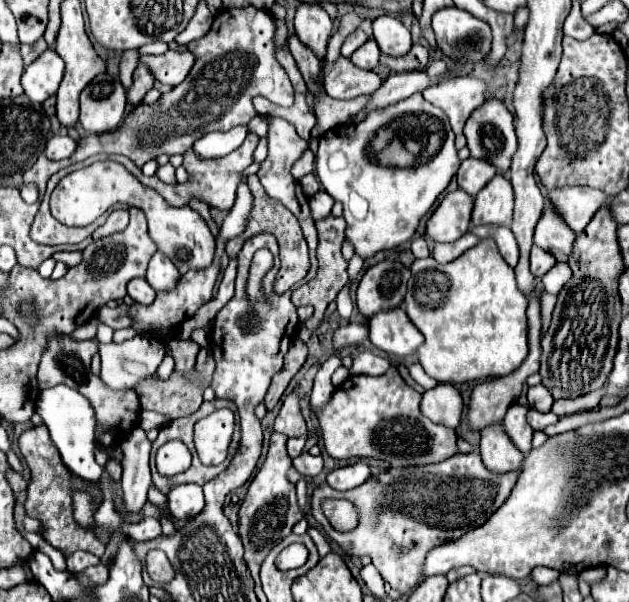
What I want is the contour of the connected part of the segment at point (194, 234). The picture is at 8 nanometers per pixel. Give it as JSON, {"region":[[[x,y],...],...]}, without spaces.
{"region":[[[99,161],[63,177],[51,193],[51,213],[63,225],[83,227],[101,217],[111,205],[115,205],[115,201],[133,205],[147,215],[151,239],[157,243],[157,249],[173,261],[181,275],[187,271],[201,271],[213,263],[217,241],[201,215],[191,207],[169,207],[165,199],[157,195],[157,191],[139,183],[137,177],[133,177],[123,165],[115,161]]]}

